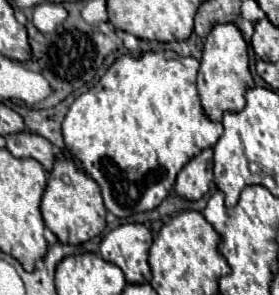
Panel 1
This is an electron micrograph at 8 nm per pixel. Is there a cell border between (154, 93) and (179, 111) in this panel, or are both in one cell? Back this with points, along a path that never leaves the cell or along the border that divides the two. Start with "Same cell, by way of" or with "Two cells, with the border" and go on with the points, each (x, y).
Same cell, by way of (176, 112)

